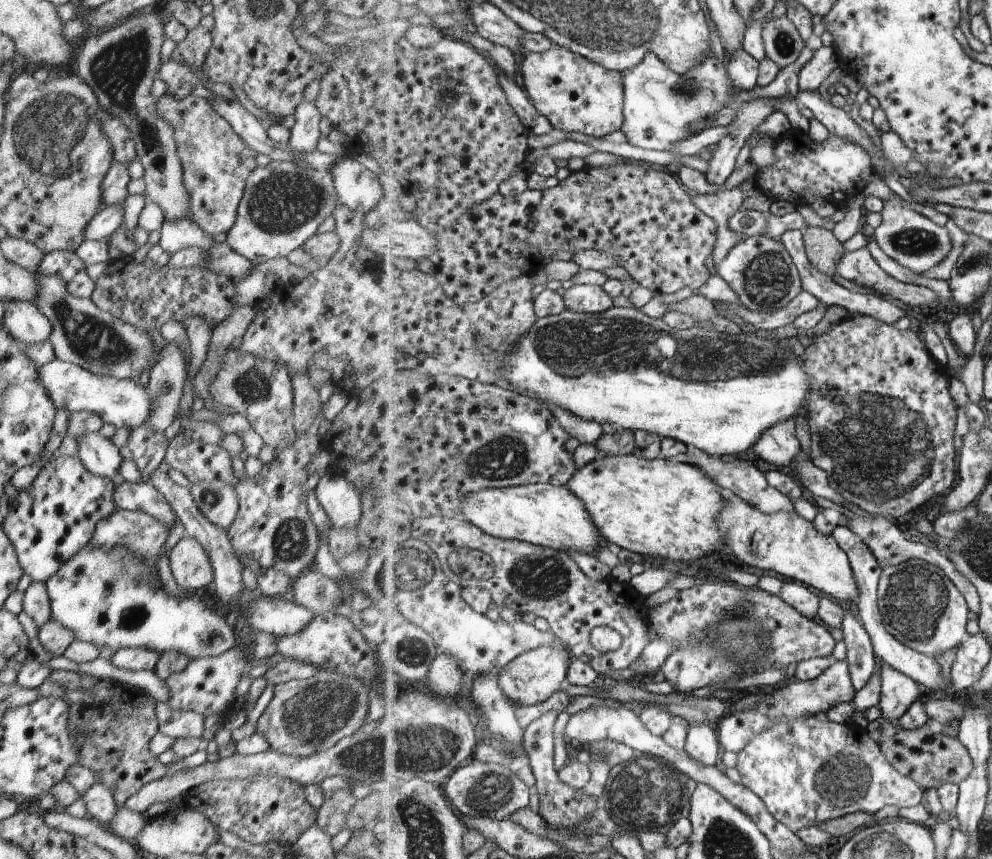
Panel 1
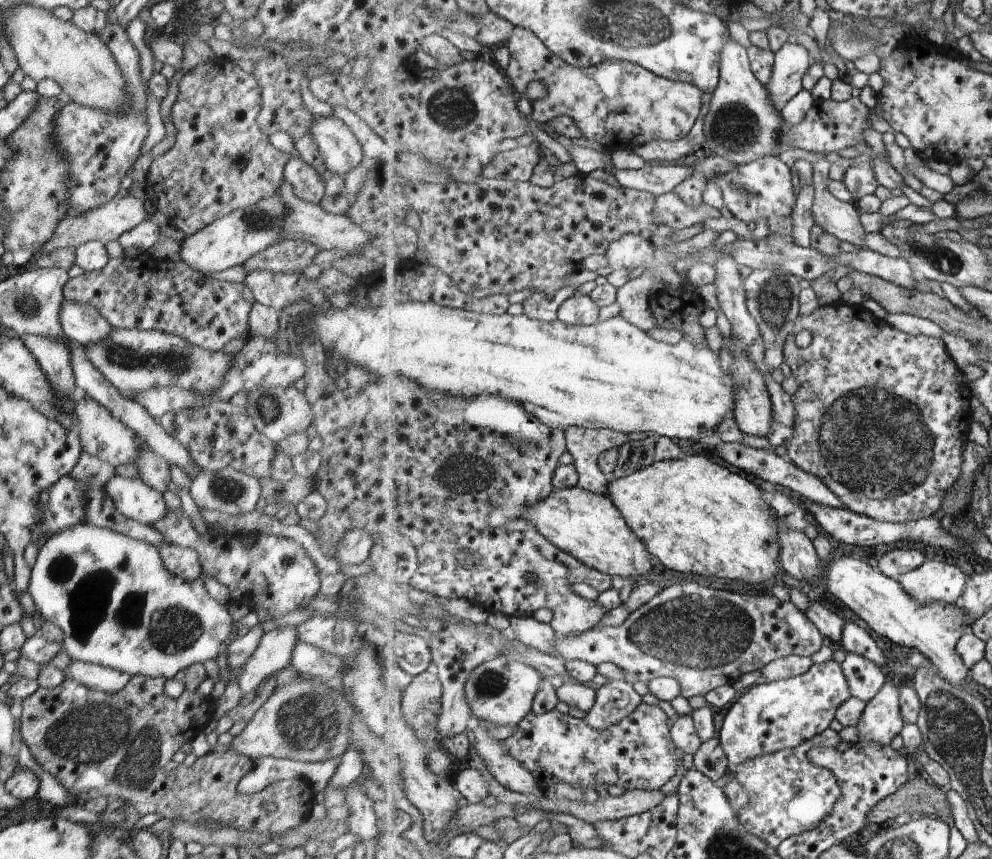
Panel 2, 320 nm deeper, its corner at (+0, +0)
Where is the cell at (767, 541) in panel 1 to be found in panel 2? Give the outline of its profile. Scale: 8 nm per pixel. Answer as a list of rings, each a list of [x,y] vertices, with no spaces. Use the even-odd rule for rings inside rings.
[[[841,557],[834,559],[826,564],[825,578],[827,590],[855,612],[866,624],[878,635],[885,636],[893,643],[900,646],[918,649],[927,659],[930,660],[939,671],[943,673],[945,679],[949,680],[955,687],[962,685],[970,680],[971,672],[964,660],[956,651],[957,643],[961,637],[970,631],[973,624],[972,618],[966,614],[963,606],[959,604],[947,604],[944,600],[937,600],[936,603],[921,604],[912,594],[909,594],[903,585],[894,578],[885,576],[879,568],[875,570],[867,562],[855,560],[851,557]]]

